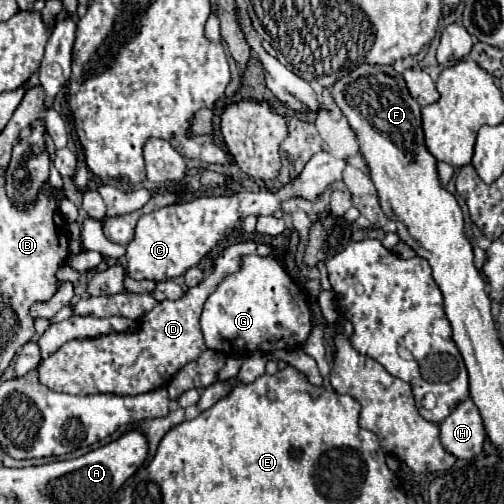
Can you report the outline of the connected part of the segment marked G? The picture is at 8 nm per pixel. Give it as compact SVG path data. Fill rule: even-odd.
M247 255L237 273L225 277L209 295L201 313L201 331L205 345L225 355L243 355L245 351L289 349L305 343L313 329L305 293L291 281L275 257Z

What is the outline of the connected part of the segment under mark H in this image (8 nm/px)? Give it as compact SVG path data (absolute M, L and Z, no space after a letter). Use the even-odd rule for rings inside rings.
M467 399L441 423L441 445L457 459L473 459L483 451L483 443L485 429L479 409Z

